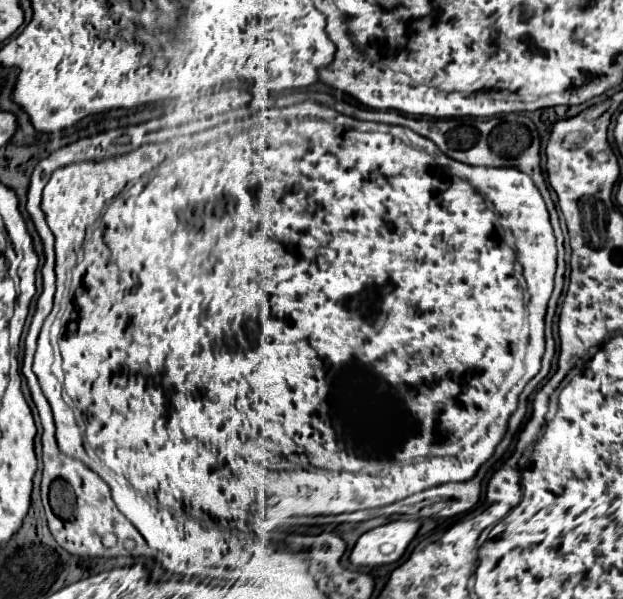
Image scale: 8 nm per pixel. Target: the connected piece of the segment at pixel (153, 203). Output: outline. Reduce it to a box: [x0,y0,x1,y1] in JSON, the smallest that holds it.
[33,102,557,554]

